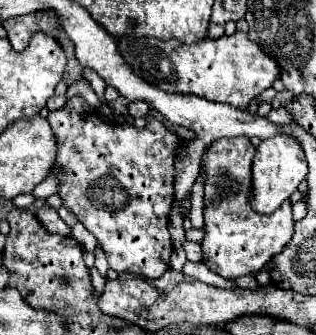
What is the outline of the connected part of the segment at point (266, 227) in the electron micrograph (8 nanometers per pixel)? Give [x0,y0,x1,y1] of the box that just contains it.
[201,137,293,279]

